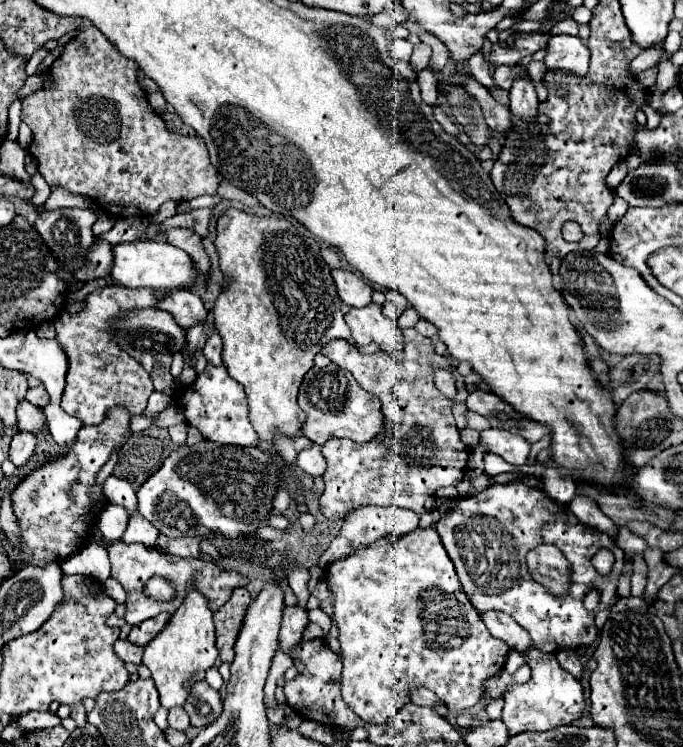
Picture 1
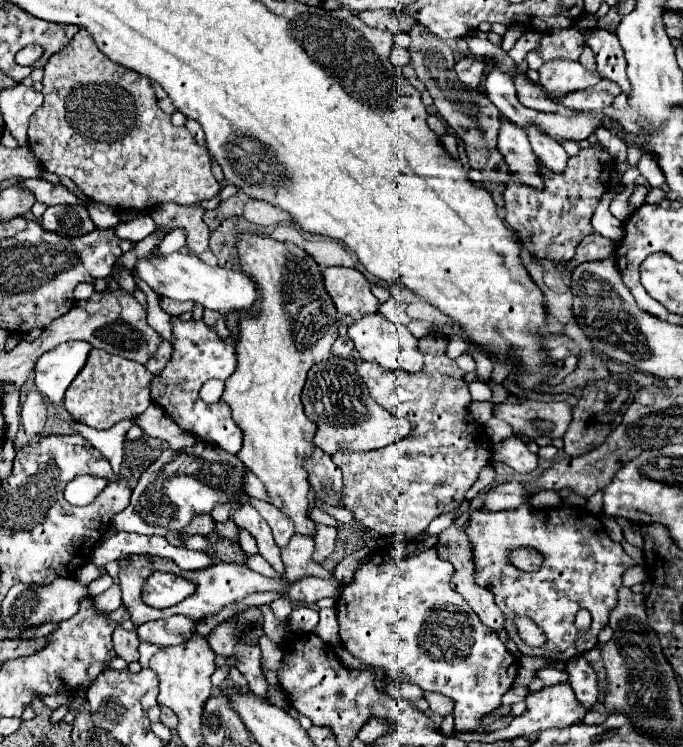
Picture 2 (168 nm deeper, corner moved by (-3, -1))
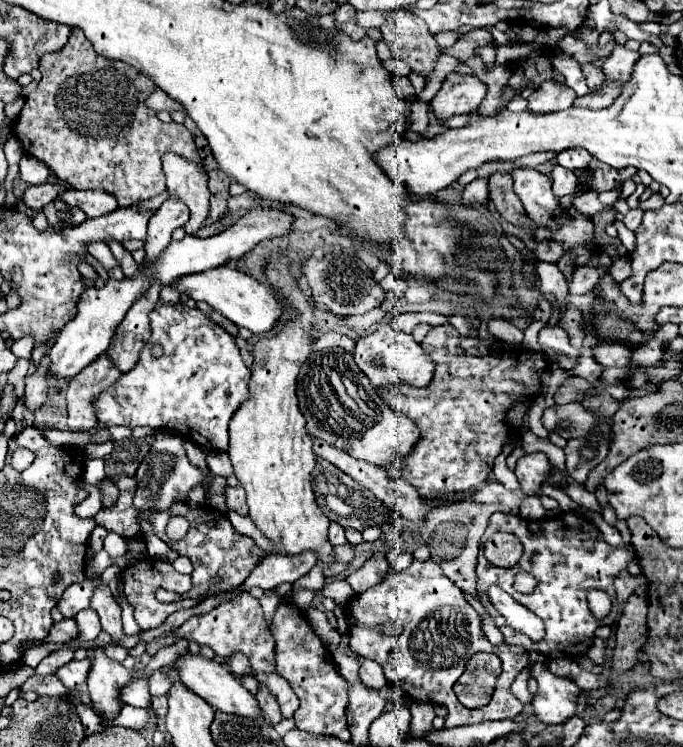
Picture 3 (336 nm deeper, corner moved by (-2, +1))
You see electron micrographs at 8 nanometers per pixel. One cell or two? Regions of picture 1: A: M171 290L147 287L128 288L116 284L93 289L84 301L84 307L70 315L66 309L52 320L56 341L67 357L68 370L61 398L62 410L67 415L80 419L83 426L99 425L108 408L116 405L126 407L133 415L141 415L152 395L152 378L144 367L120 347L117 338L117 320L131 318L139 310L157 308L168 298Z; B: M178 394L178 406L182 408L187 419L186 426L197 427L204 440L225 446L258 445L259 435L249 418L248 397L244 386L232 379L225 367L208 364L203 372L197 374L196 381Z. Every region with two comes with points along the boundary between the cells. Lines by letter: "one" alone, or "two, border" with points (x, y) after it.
A: one
B: one

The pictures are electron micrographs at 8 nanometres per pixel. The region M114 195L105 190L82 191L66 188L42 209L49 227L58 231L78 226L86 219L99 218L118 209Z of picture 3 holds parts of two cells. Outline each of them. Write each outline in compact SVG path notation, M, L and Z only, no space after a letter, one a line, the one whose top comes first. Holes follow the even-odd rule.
M66 188L58 194L57 199L66 202L66 205L77 207L86 213L87 219L99 218L118 209L118 201L114 195L105 190L82 191L75 188Z
M54 199L41 209L46 215L49 227L58 231L78 226L87 219L86 213L82 210L66 205L66 202L61 202L59 199Z

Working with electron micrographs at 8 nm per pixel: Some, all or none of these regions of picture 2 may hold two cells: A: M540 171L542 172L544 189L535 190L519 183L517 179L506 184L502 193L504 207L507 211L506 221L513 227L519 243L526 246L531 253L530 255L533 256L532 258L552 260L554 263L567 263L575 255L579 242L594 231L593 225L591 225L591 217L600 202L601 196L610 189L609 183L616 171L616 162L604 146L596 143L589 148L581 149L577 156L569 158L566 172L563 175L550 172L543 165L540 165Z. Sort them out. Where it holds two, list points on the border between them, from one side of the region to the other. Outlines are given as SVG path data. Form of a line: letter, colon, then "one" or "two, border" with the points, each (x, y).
A: one

